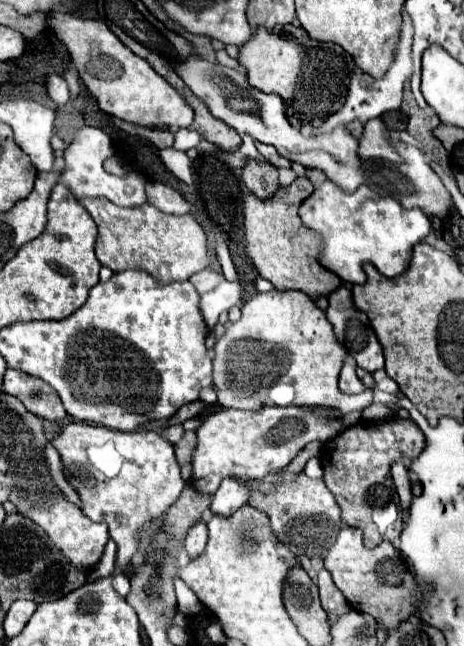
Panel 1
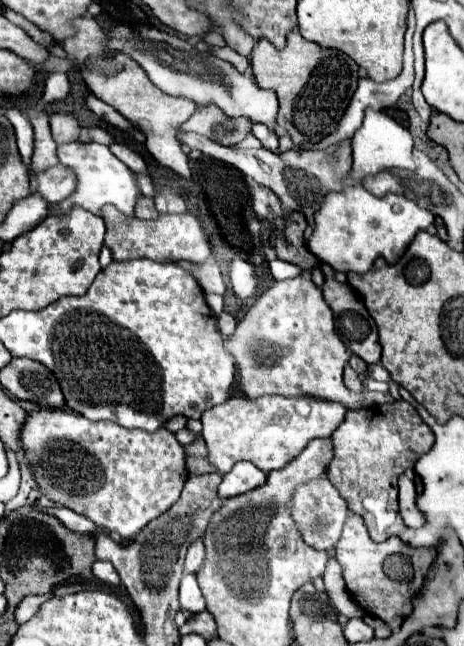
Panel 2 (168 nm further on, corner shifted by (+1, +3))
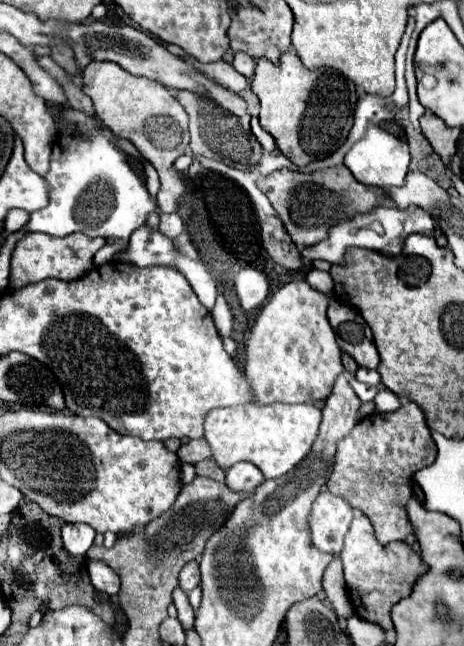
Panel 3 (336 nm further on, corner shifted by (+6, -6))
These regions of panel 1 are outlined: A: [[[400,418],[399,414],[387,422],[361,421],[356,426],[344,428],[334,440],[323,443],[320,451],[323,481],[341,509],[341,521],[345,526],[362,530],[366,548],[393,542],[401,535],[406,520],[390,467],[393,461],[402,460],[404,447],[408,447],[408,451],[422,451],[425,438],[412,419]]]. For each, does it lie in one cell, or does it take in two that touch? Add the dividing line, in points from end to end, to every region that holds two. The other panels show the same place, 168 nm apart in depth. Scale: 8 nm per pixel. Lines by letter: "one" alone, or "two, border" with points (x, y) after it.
A: one

